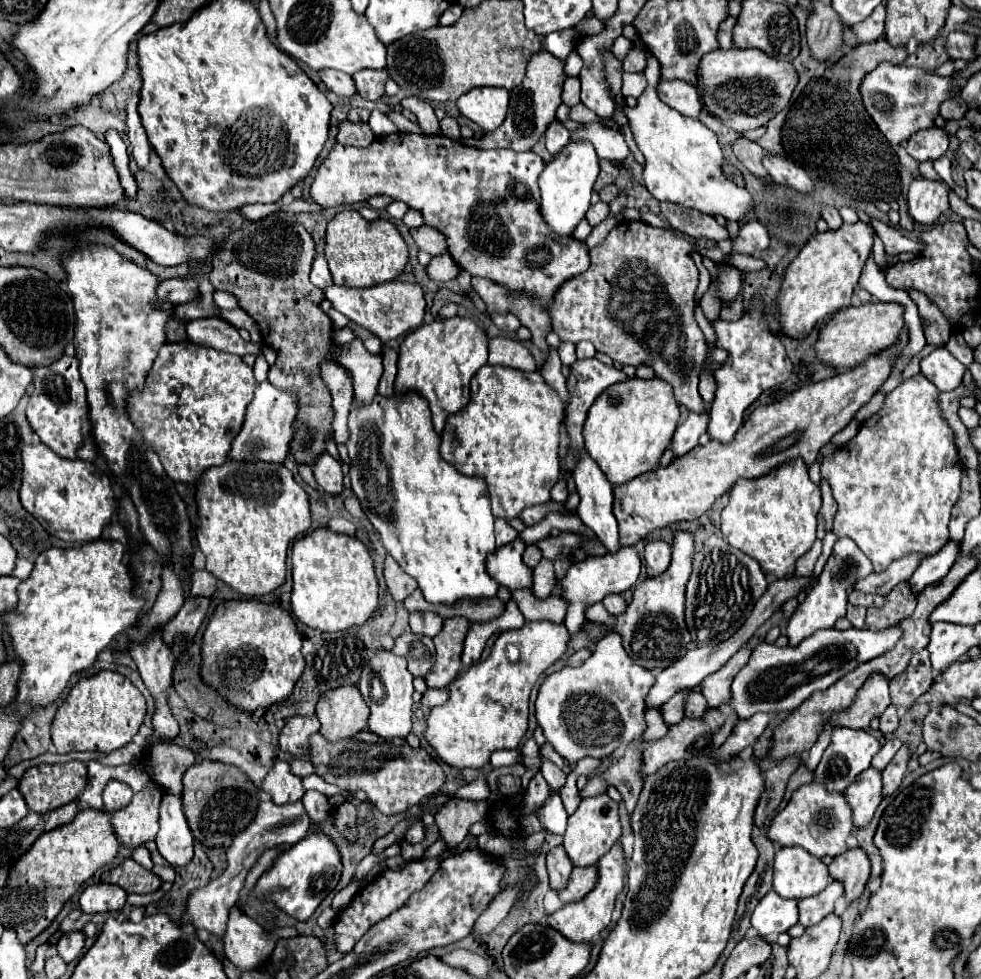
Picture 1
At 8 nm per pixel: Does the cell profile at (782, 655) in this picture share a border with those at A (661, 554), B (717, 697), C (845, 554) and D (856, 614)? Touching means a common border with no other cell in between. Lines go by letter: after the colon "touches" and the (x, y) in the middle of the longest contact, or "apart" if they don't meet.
A: apart
B: touches (735, 674)
C: touches (810, 635)
D: touches (858, 627)

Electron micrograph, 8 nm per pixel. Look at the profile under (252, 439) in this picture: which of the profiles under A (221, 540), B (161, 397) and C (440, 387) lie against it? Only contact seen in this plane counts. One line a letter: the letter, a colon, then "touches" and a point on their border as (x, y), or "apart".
A: touches (254, 461)
B: touches (243, 420)
C: apart

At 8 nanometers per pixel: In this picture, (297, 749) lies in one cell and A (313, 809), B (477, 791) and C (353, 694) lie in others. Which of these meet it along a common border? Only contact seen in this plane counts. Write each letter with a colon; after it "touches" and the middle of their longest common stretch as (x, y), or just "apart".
A: apart
B: apart
C: touches (319, 721)

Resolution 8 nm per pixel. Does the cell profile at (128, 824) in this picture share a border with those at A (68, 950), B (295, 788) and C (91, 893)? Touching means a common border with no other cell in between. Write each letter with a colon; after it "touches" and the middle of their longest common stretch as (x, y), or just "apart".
A: apart
B: apart
C: apart

